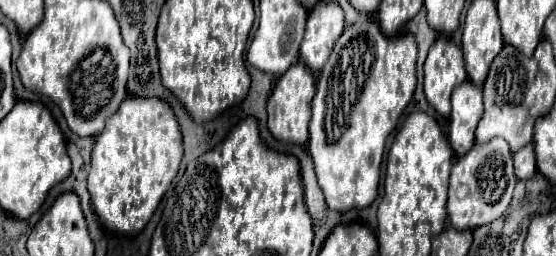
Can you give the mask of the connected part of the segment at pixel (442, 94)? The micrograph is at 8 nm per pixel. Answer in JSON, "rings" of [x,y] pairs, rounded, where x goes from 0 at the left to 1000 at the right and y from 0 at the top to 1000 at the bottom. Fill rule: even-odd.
{"rings":[[[786,145],[764,238],[761,340],[764,340],[768,402],[797,457],[808,457],[811,363],[836,309],[840,309],[840,285],[833,254],[829,184],[804,145]]]}

